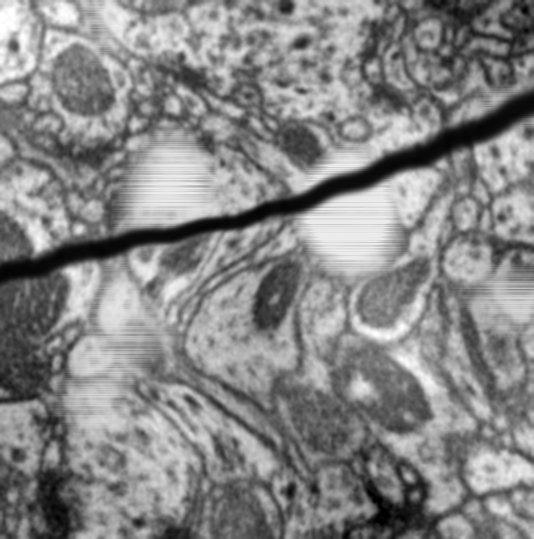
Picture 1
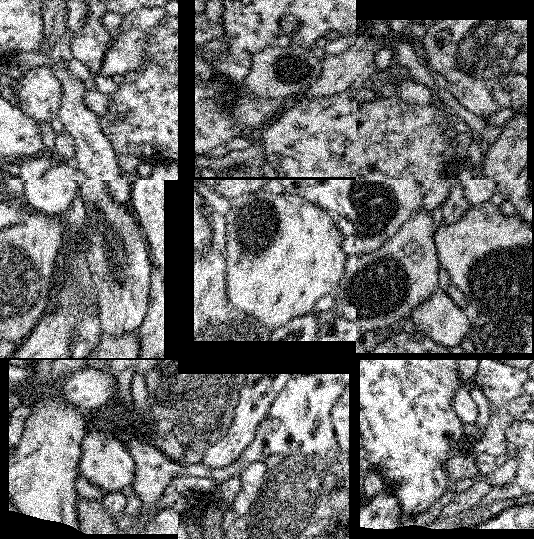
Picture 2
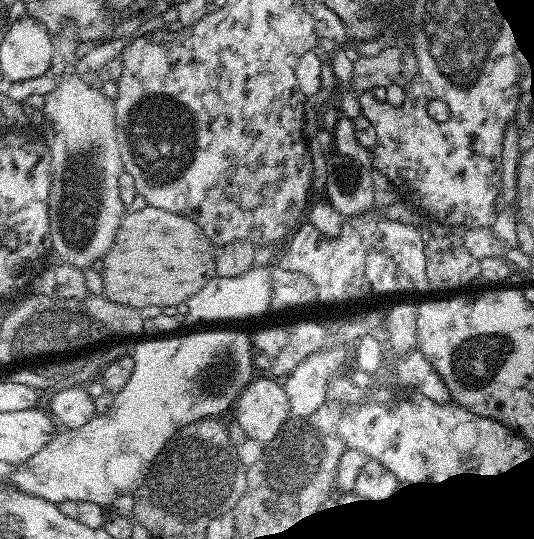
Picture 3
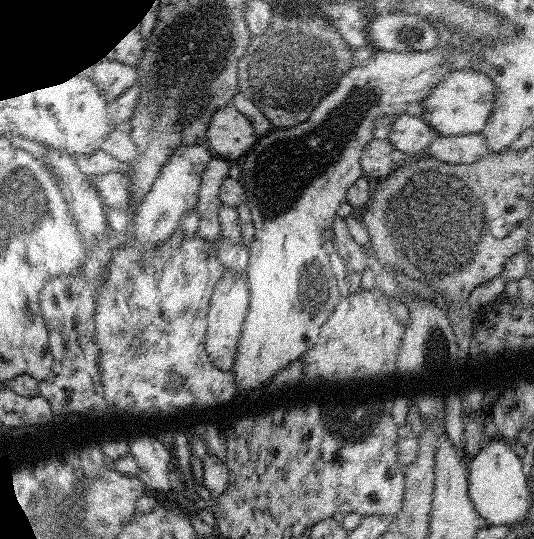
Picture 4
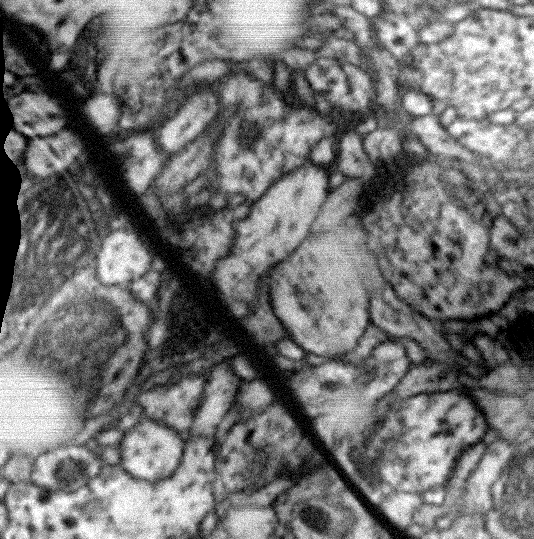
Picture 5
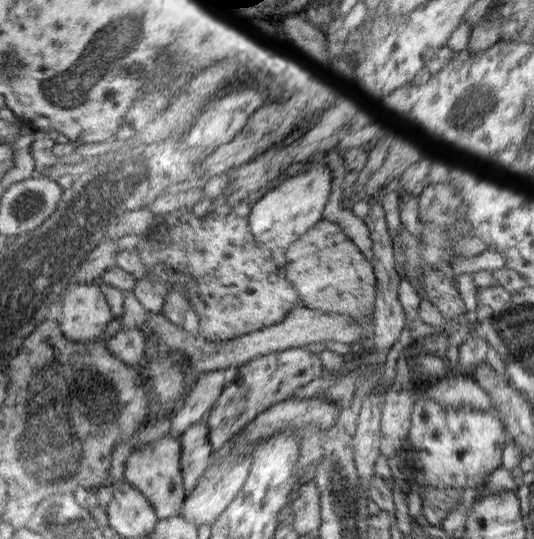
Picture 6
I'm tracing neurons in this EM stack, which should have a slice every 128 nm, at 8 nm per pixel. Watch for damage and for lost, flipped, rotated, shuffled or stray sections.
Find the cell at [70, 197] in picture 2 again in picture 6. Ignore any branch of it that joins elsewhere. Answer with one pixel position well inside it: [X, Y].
[85, 314]

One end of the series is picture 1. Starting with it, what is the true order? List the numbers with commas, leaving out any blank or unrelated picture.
1, 2, 3, 4, 5, 6

